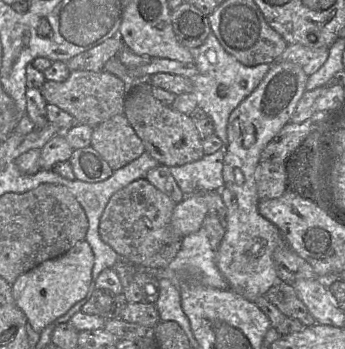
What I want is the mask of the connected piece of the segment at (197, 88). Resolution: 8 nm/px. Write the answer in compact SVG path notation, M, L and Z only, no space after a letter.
M212 32L208 35L204 44L189 50L193 56L193 63L198 70L198 73L190 78L197 106L211 117L214 134L221 139L225 147L228 143L227 123L230 113L254 91L271 65L266 63L252 67L243 65L222 48Z

